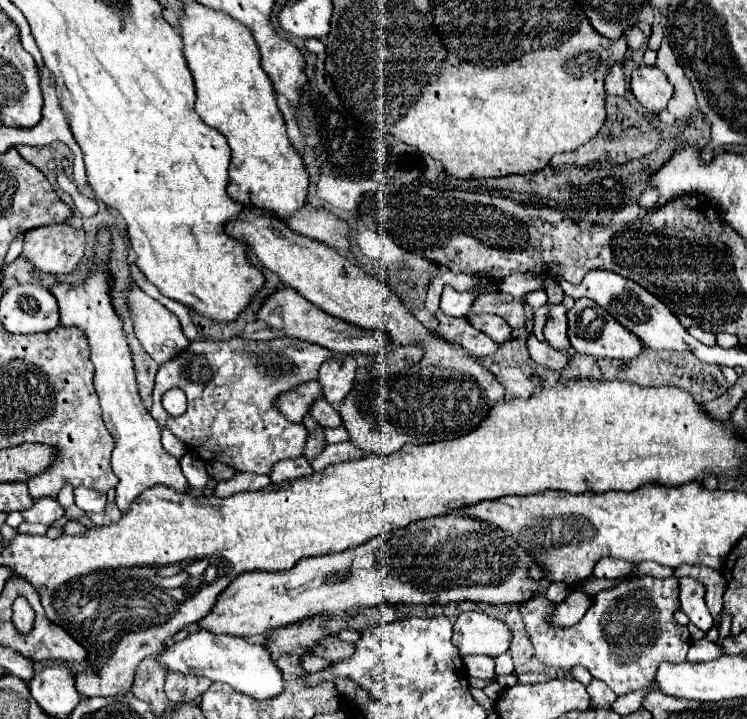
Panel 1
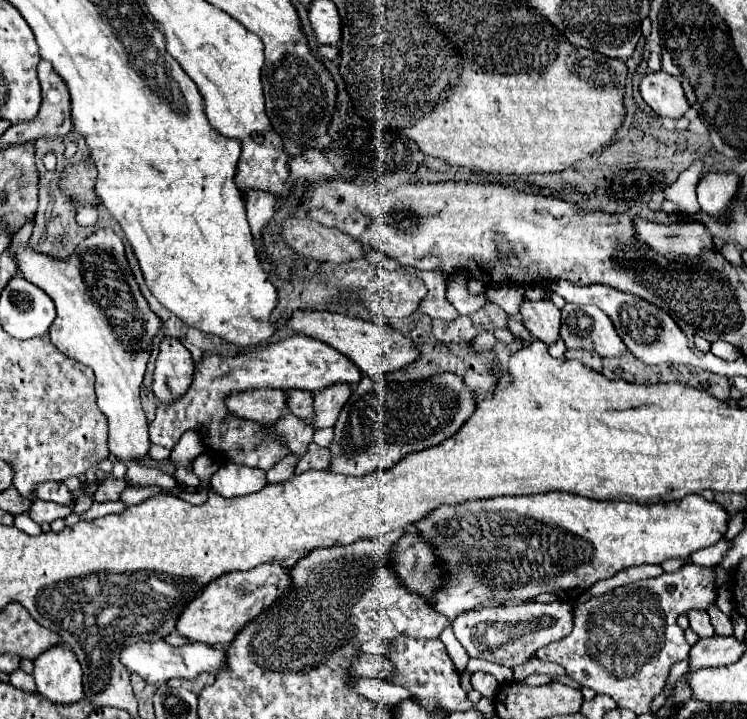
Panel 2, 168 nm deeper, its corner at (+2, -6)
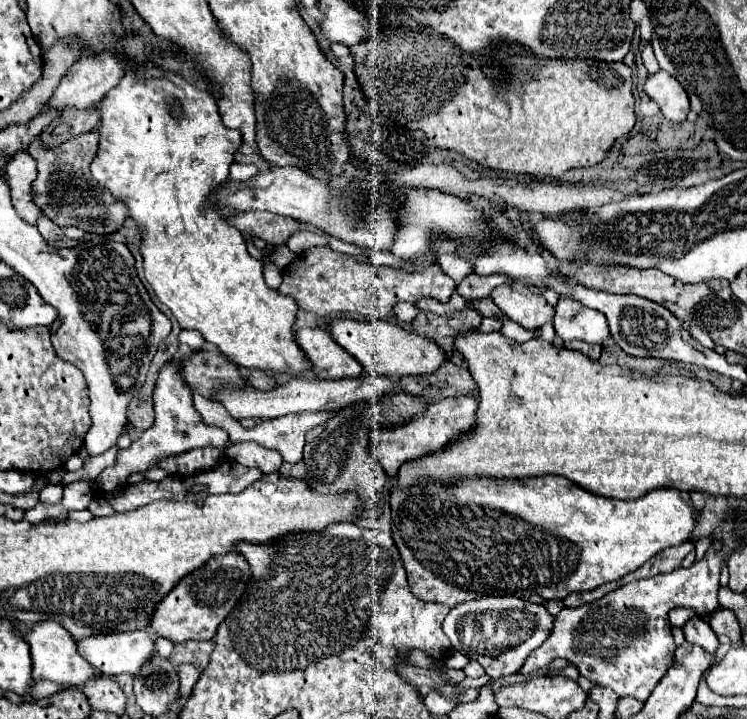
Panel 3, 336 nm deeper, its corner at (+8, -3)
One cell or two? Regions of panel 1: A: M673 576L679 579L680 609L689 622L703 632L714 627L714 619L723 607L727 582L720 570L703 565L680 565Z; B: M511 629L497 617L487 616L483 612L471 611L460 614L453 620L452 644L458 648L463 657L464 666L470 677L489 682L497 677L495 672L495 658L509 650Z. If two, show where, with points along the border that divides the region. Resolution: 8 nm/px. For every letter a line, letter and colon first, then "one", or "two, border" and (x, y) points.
A: two, border (679, 579), (688, 575), (700, 582), (704, 589), (703, 600), (712, 617)
B: two, border (463, 657), (469, 654), (483, 654), (494, 659)

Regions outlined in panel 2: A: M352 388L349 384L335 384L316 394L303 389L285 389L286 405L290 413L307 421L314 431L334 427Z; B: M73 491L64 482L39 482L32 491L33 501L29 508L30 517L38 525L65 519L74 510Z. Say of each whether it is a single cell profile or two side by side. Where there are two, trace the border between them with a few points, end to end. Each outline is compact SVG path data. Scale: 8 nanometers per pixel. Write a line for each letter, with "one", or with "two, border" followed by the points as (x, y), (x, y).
A: two, border (314, 394), (312, 415), (306, 420)
B: two, border (33, 499), (53, 500), (65, 504), (73, 503)

